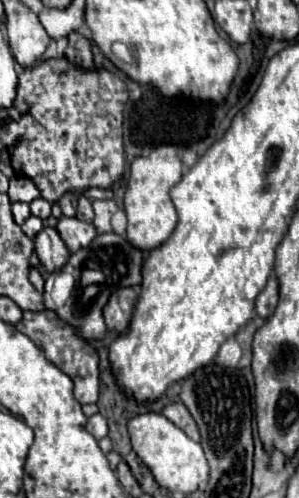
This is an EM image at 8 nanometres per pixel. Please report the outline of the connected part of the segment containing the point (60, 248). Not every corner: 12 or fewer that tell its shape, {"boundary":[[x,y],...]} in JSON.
{"boundary":[[43,227],[35,253],[47,273],[59,271],[71,255],[57,229]]}

